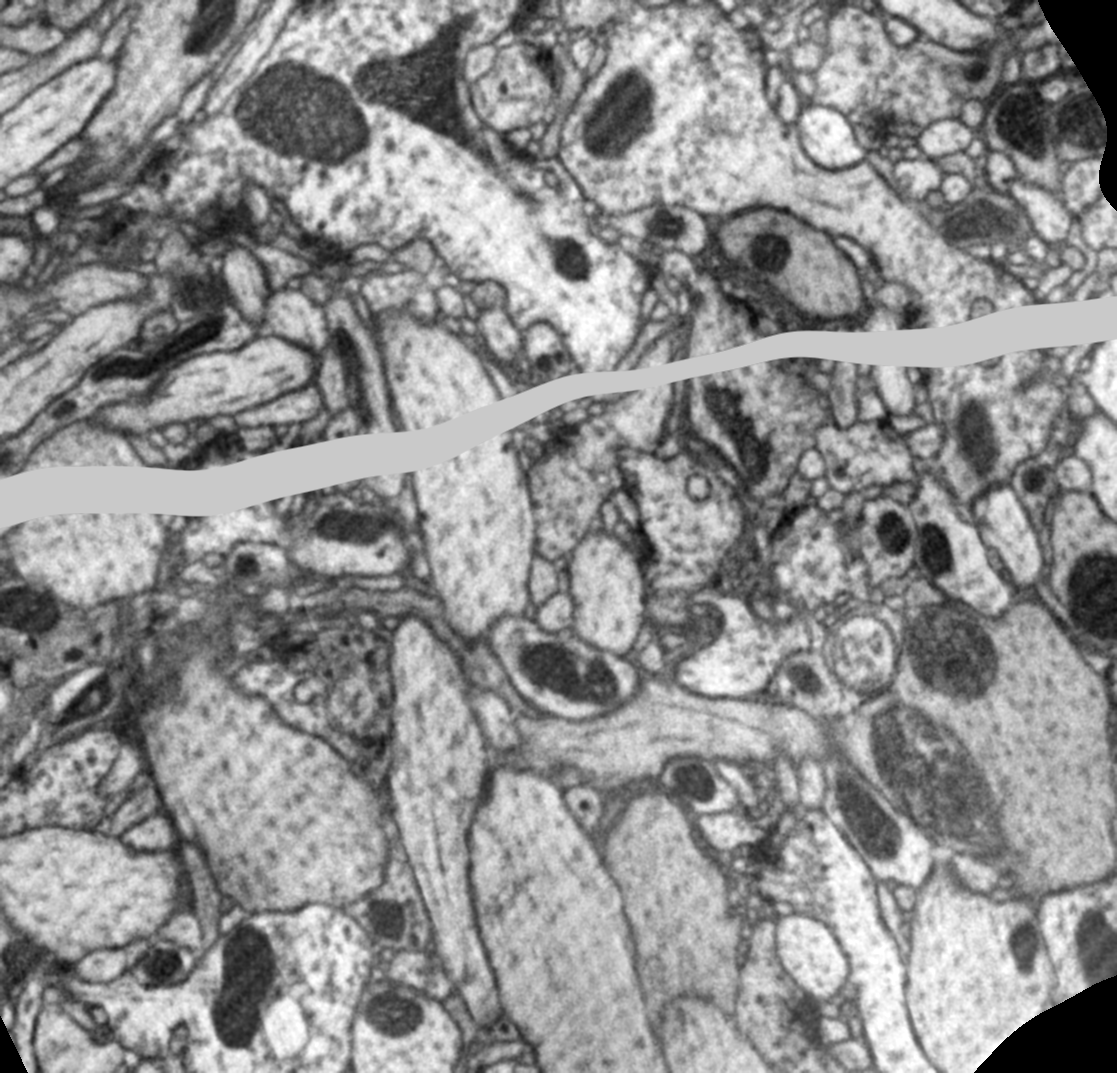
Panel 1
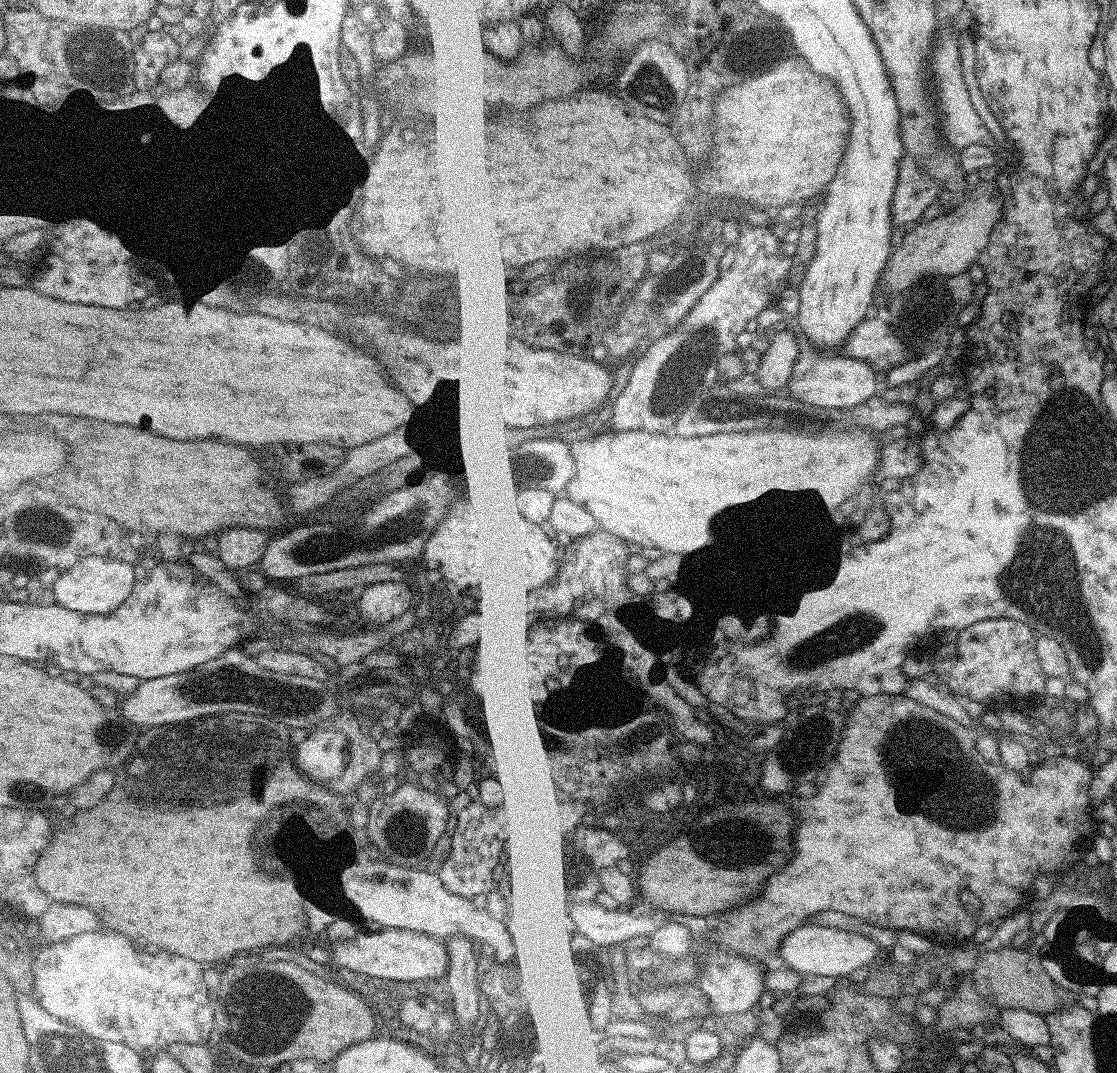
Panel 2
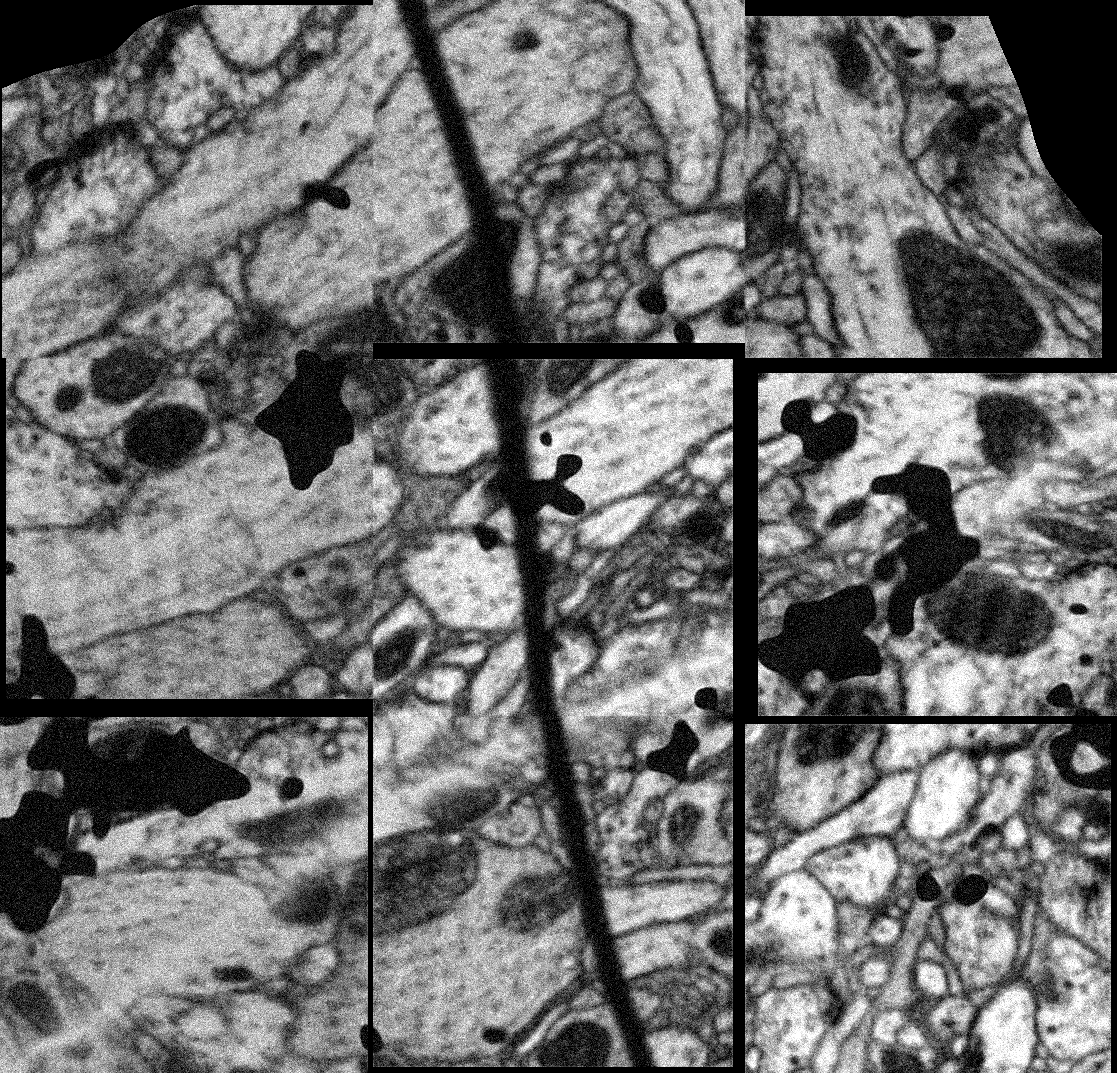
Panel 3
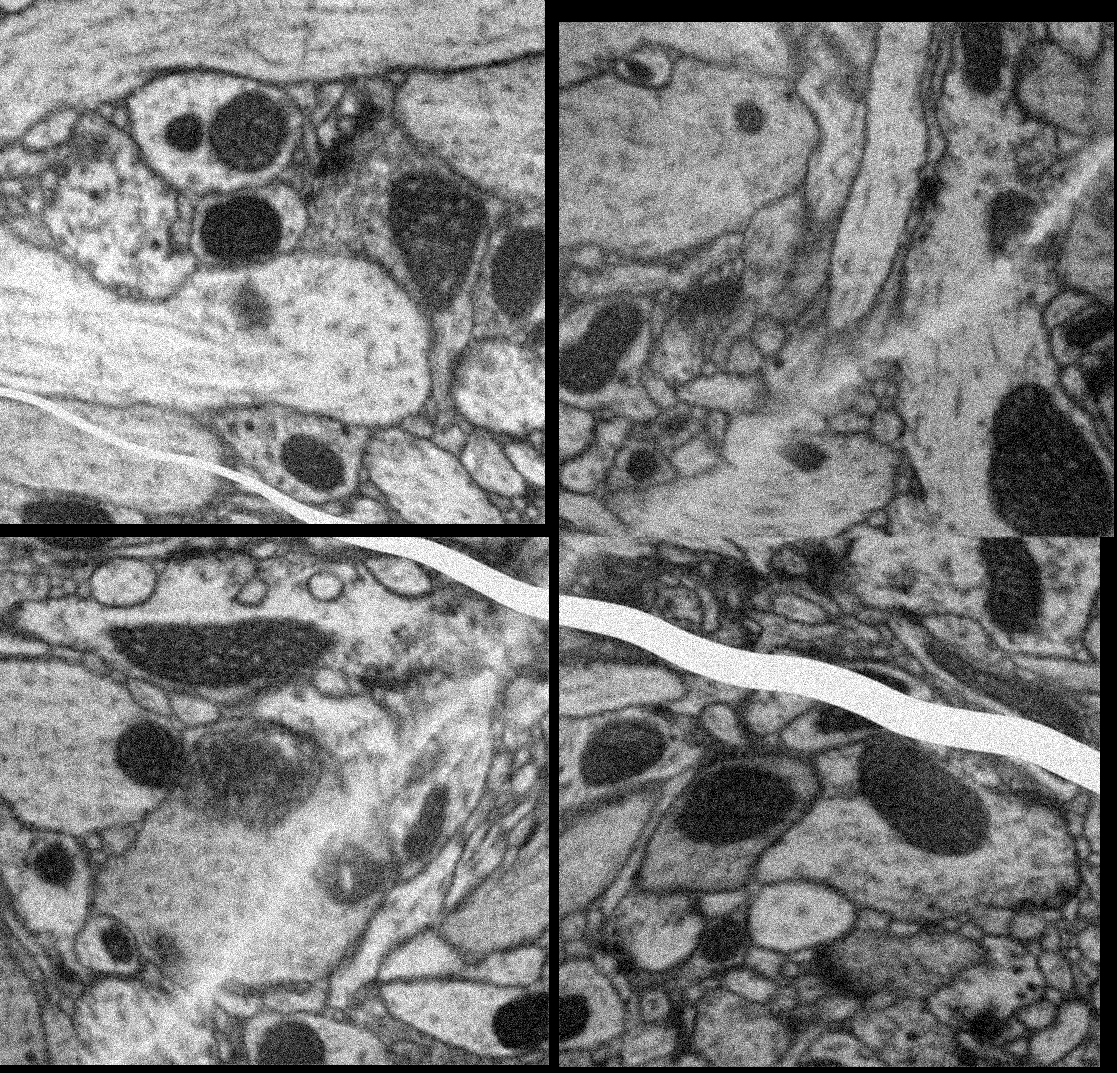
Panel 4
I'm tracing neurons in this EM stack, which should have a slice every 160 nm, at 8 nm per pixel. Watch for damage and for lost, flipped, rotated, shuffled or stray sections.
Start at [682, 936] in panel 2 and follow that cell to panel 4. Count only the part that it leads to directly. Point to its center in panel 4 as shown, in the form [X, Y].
[566, 1009]

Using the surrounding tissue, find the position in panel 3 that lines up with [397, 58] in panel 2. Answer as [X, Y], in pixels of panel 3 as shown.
[230, 145]

